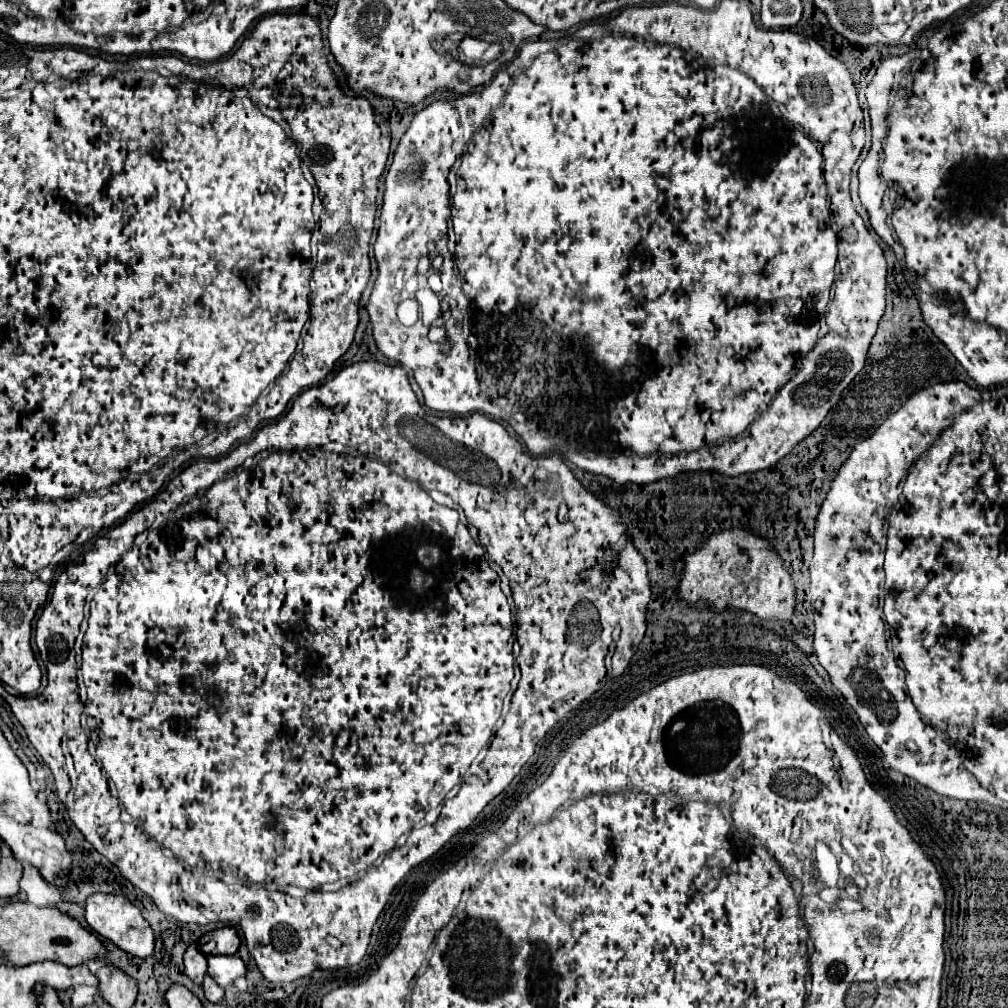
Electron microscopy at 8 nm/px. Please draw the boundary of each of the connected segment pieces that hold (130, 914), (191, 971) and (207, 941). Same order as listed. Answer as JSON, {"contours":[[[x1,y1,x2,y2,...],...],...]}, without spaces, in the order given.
{"contours":[[[95,893,87,899,85,907,85,921,87,925,101,937,115,943,119,949,133,957,149,957,153,955,155,937,149,923,143,919,141,911,123,895,109,895,109,893]],[[195,945,187,947,187,951,185,951,185,975,189,979,193,979,193,983,201,985,203,977,205,977,205,971,207,971,205,955]],[[221,927,215,931,205,933,197,947,203,953,213,953,213,955,235,955,239,949,239,937,233,927]]]}

